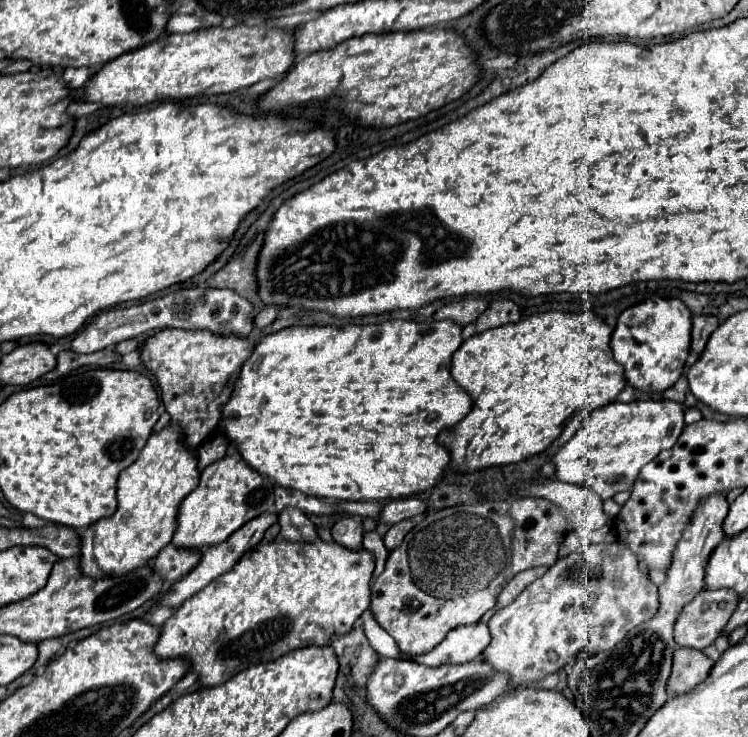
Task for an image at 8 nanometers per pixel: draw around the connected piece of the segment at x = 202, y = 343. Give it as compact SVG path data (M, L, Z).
M164 328L148 336L140 346L142 364L156 376L164 408L172 416L172 424L180 428L182 440L192 452L196 452L202 440L218 426L220 406L228 402L234 386L232 378L240 374L240 368L252 354L252 348L254 342L250 338L178 328Z

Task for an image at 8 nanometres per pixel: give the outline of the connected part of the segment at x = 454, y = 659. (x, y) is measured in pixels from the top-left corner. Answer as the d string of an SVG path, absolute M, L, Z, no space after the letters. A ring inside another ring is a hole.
M482 622L470 624L470 626L458 626L428 654L416 656L412 660L418 660L426 666L442 666L446 662L450 664L466 664L472 660L478 660L484 652L484 648L490 642L488 626Z

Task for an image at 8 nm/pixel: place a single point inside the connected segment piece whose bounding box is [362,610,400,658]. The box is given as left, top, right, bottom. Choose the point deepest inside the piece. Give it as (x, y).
(383, 644)

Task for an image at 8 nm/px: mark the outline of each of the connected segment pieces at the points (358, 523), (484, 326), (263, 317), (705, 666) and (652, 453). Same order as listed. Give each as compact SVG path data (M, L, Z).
M348 516L348 518L338 520L332 528L332 536L338 544L342 544L354 552L362 550L362 538L364 538L362 520L358 516Z
M496 300L488 306L486 314L482 314L482 318L478 318L476 322L476 334L482 334L484 330L496 328L496 326L504 326L504 324L512 324L520 320L520 308L510 302L510 300Z
M266 306L266 308L262 308L262 310L254 316L254 326L256 326L256 328L266 328L268 324L274 322L276 314L278 314L278 308L276 308L276 306Z
M678 648L674 652L674 666L668 678L668 696L682 696L696 688L710 672L712 660L700 650Z
M670 400L614 402L590 414L584 426L554 454L552 464L560 482L586 486L602 500L630 490L644 464L676 444L684 428L684 406Z

